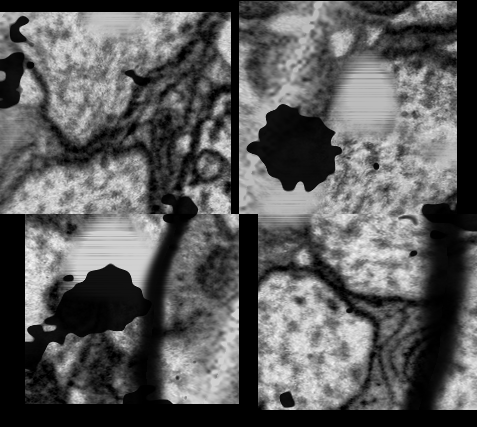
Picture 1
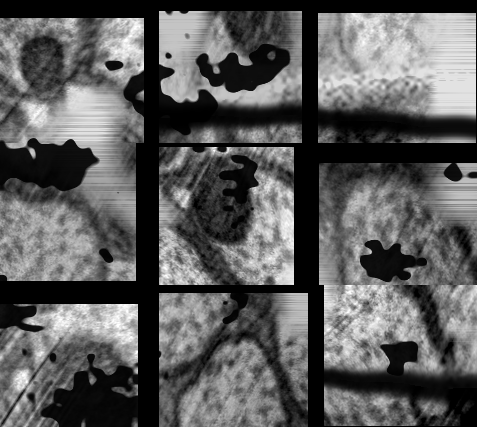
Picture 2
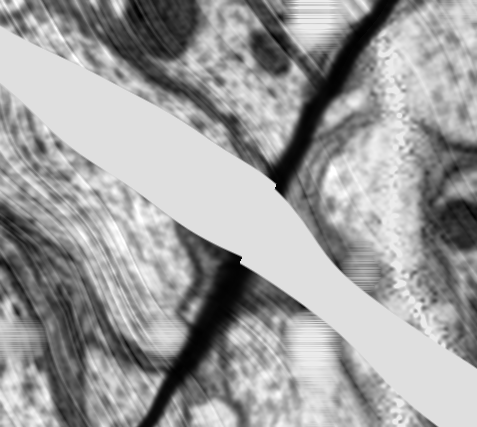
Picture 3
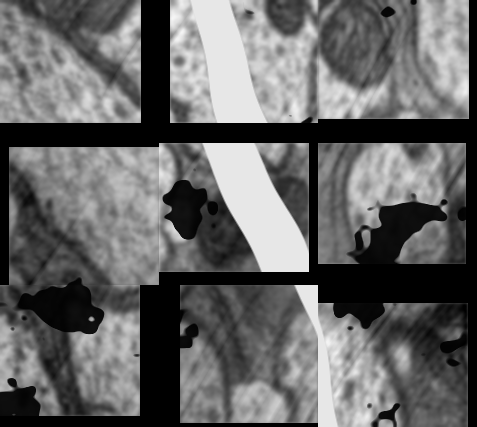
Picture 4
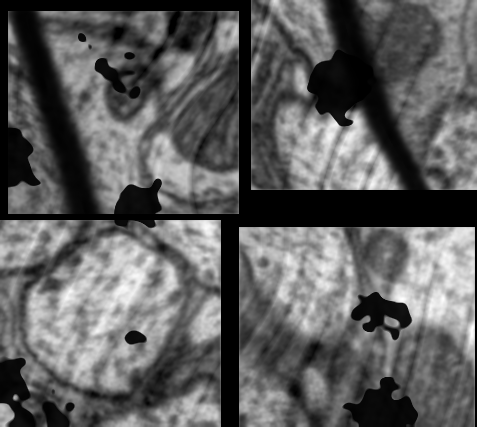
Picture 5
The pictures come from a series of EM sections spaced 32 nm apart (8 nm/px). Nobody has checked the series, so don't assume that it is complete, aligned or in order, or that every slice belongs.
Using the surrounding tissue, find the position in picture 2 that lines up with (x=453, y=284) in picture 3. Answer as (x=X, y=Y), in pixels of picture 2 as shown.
(x=31, y=350)

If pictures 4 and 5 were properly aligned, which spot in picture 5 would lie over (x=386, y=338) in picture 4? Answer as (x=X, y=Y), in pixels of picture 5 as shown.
(x=292, y=356)

